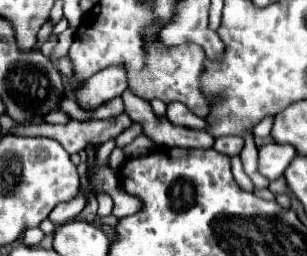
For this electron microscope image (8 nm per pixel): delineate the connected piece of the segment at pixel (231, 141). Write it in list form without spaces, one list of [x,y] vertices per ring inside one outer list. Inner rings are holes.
[[[219,136],[219,138],[215,138],[213,148],[219,150],[221,154],[235,156],[243,150],[243,138],[241,136]]]

